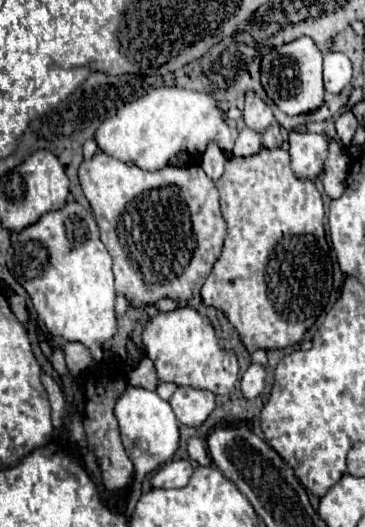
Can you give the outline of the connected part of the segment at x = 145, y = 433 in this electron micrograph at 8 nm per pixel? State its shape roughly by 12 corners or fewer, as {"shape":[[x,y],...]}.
{"shape":[[126,385],[116,399],[122,443],[138,477],[178,449],[168,401]]}

